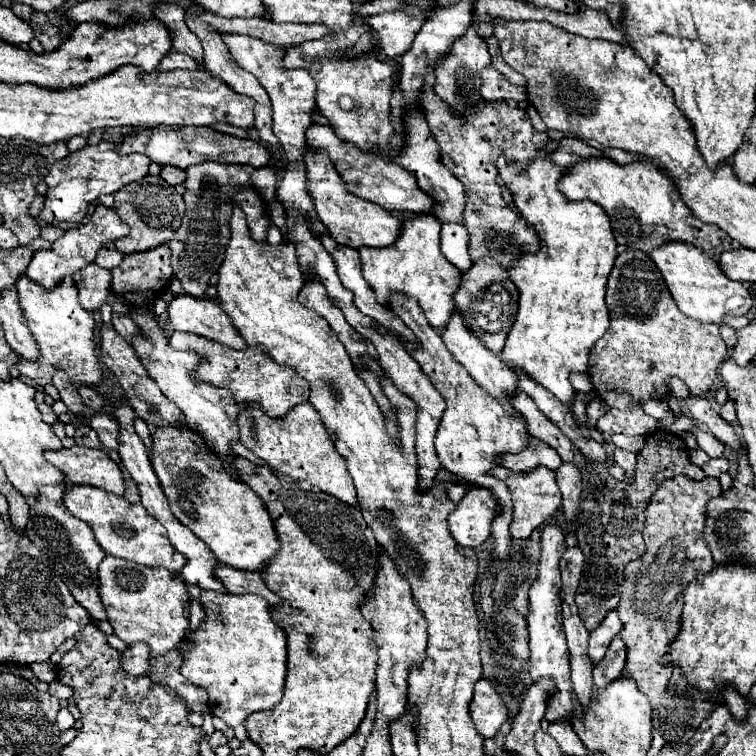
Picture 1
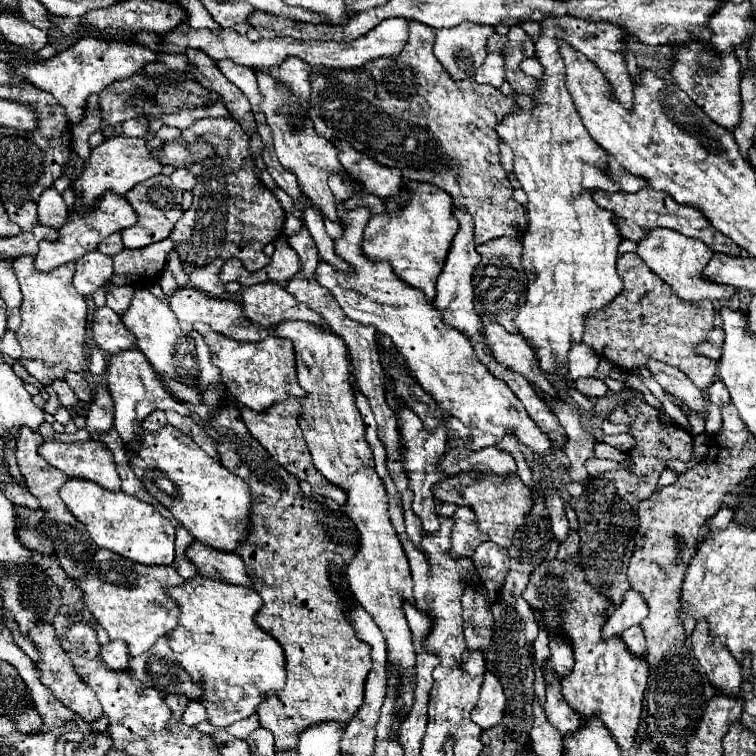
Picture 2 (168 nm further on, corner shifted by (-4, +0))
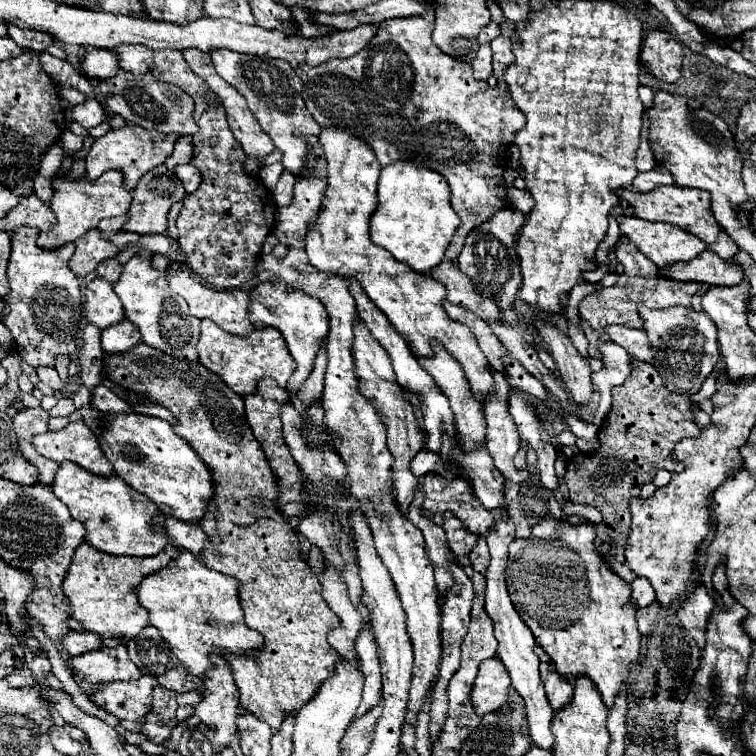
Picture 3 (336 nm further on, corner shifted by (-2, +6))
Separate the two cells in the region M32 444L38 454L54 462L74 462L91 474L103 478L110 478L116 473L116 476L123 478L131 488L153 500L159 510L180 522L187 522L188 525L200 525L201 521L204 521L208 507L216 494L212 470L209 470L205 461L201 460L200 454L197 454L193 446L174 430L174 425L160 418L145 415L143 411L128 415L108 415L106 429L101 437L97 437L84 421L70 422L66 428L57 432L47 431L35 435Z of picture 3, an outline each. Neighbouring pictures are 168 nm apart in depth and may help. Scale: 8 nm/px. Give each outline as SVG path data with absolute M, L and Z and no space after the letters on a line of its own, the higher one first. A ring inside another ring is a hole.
M143 411L108 415L105 432L98 440L116 476L153 500L159 510L188 525L200 525L204 521L216 494L216 482L212 470L193 446L174 430L174 425L145 415Z
M70 422L57 432L35 435L32 444L38 454L54 462L74 462L96 476L110 478L114 470L101 450L97 435L82 422Z

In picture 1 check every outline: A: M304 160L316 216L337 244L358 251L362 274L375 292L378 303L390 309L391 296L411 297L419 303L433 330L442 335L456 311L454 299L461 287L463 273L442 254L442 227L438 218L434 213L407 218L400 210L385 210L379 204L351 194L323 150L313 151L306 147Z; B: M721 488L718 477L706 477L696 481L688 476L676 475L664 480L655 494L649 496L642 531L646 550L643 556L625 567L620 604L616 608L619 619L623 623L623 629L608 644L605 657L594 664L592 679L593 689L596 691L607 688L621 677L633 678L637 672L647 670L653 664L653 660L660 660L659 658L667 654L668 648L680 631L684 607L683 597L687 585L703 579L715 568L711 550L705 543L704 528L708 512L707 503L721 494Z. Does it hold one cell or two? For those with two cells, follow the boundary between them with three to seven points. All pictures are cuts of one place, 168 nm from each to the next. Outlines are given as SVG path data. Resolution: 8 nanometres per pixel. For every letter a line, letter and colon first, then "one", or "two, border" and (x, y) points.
A: two, border (407, 218), (402, 223), (399, 235), (393, 243), (380, 247), (363, 245), (358, 251)
B: two, border (618, 635), (625, 648), (625, 660), (621, 670), (622, 676)

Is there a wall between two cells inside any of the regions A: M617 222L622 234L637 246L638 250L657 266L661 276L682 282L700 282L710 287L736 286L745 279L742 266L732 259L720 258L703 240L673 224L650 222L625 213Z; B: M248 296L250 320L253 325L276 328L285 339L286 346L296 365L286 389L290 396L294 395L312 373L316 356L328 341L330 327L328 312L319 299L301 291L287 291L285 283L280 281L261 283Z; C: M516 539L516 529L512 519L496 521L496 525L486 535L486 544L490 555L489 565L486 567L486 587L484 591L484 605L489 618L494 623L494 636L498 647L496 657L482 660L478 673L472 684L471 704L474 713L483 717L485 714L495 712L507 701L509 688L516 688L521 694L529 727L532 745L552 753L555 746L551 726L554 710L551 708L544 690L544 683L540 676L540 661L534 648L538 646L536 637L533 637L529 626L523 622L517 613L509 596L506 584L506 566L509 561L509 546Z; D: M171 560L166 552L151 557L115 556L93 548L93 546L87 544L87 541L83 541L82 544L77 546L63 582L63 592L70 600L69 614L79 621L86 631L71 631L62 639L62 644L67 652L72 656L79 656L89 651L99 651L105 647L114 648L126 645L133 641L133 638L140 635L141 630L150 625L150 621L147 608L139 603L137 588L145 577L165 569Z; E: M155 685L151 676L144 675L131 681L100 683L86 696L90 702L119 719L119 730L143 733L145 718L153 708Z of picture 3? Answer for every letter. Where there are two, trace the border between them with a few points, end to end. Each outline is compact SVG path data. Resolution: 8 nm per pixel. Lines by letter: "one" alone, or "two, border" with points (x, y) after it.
A: two, border (707, 249), (691, 259), (677, 261), (660, 271)
B: one
C: two, border (497, 656), (504, 665), (512, 686)
D: two, border (86, 631), (90, 630), (98, 633), (106, 646)
E: one

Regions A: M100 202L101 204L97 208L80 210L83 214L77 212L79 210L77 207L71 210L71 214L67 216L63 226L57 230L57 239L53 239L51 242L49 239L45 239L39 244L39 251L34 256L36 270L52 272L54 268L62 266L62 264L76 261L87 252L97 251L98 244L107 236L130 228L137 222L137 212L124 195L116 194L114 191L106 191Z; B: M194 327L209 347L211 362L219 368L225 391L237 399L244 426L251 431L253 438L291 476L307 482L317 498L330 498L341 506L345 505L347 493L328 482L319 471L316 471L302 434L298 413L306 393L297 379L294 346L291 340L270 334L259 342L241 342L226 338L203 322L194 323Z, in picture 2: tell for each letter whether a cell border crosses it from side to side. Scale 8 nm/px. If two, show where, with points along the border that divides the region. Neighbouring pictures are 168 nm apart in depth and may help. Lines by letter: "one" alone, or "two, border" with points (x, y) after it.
A: one
B: two, border (301, 399), (291, 395), (261, 411), (256, 411), (251, 407), (240, 406)

